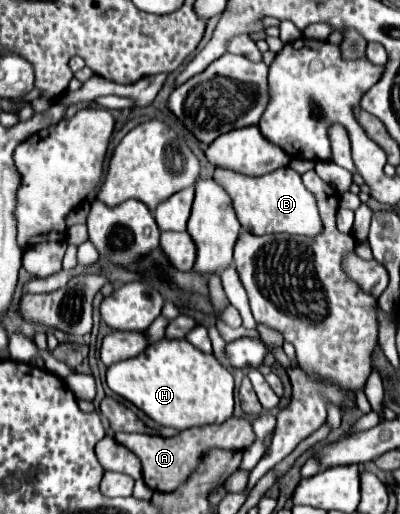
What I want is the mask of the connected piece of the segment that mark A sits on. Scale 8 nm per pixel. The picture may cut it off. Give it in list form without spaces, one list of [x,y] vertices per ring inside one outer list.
[[[228,418],[224,424],[216,426],[202,426],[184,430],[172,438],[164,436],[144,436],[144,434],[116,434],[114,436],[118,444],[126,444],[128,450],[132,450],[140,462],[142,462],[142,476],[148,488],[160,490],[160,492],[172,492],[182,484],[188,474],[194,470],[194,466],[200,462],[202,454],[210,448],[228,448],[228,450],[244,450],[254,442],[252,424],[246,418]]]

